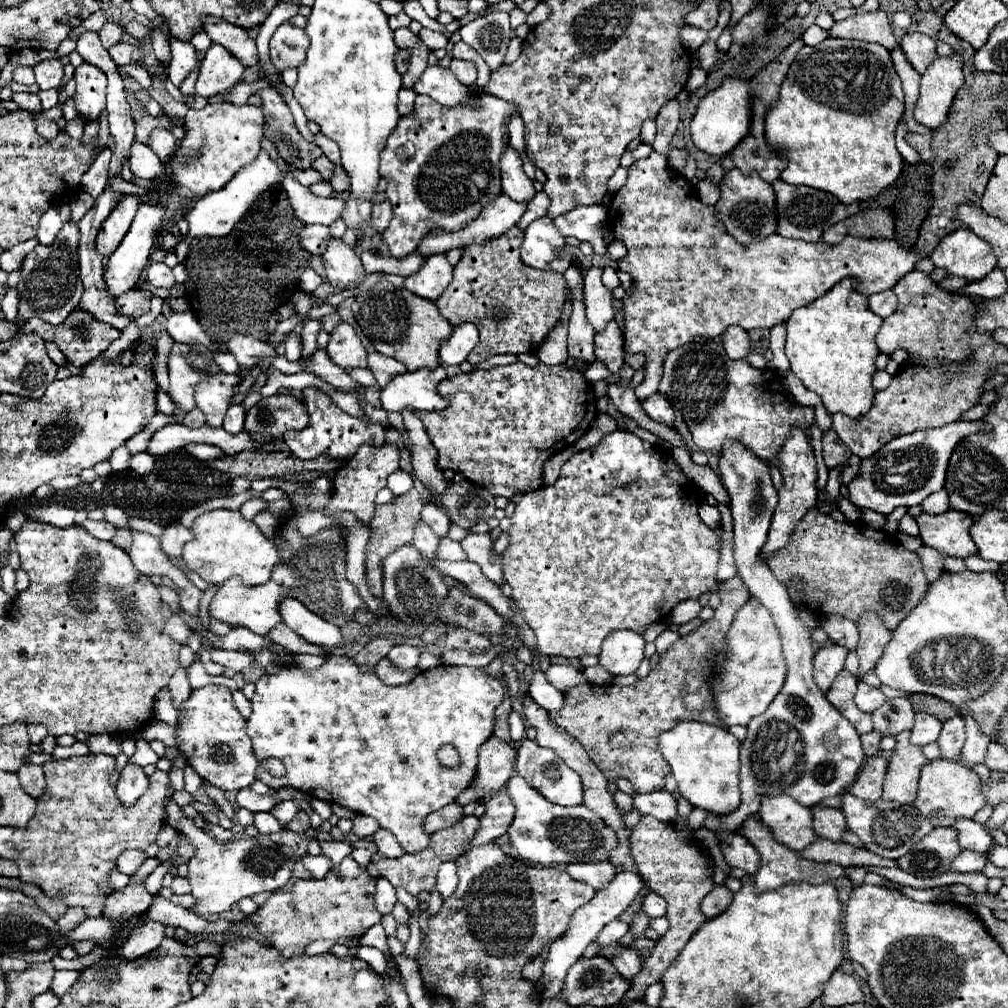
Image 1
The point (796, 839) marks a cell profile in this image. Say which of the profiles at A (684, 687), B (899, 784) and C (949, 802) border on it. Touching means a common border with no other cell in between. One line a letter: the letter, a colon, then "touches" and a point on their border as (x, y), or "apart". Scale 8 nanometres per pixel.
A: apart
B: apart
C: apart

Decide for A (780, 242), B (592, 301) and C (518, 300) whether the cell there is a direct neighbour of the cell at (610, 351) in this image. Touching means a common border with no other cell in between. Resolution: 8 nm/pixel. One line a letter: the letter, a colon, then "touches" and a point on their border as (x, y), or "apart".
A: touches (623, 341)
B: touches (605, 327)
C: apart

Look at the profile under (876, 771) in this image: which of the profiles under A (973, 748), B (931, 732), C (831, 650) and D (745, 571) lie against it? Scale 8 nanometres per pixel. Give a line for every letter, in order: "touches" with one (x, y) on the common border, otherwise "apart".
A: apart
B: apart
C: apart
D: touches (857, 773)

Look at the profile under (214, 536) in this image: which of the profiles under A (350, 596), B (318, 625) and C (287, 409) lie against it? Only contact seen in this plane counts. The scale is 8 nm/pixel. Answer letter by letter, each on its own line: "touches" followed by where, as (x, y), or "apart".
A: touches (279, 556)
B: apart
C: apart

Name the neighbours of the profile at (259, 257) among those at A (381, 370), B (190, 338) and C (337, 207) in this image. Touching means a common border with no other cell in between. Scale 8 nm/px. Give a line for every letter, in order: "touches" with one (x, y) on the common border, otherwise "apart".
A: apart
B: touches (196, 317)
C: touches (291, 205)

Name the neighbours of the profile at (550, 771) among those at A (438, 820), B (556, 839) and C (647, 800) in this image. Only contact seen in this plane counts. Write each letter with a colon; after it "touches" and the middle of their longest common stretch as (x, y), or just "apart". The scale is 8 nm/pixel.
A: apart
B: touches (542, 794)
C: apart

